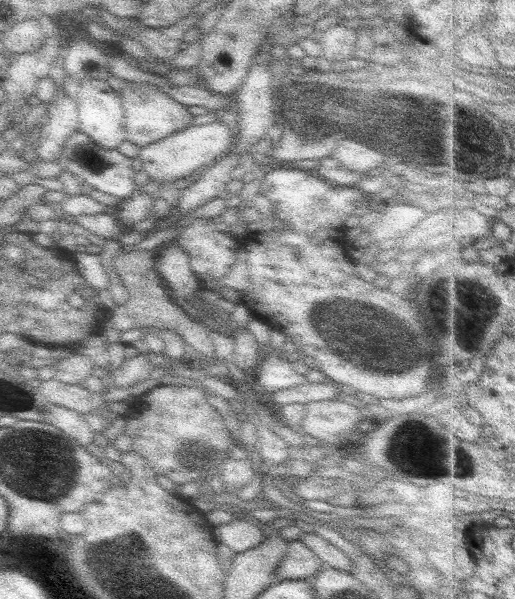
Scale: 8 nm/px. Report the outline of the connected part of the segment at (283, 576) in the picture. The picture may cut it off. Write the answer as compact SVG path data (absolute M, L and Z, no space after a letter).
M303 541L289 542L287 554L277 569L277 577L282 581L315 579L325 564Z

